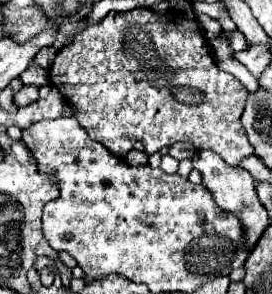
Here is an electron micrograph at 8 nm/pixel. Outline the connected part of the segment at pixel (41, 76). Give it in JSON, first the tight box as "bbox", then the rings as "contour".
{"bbox":[19,66,49,86],"contour":[[[29,66],[19,78],[23,80],[23,84],[35,84],[35,86],[49,84],[49,72],[41,70],[41,68],[35,68],[35,66]]]}

